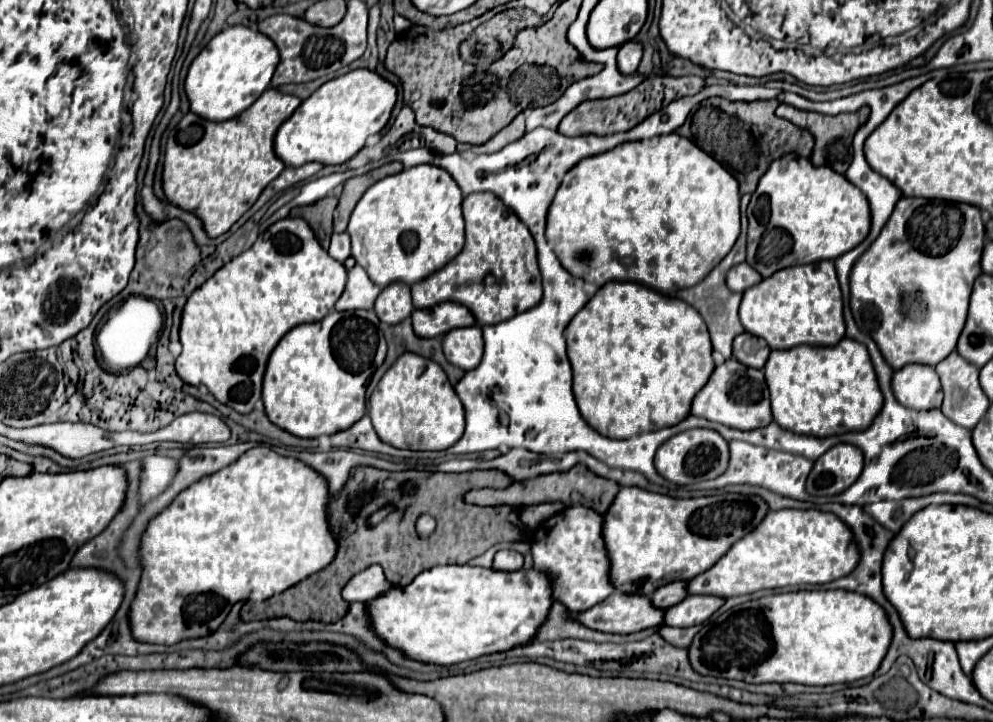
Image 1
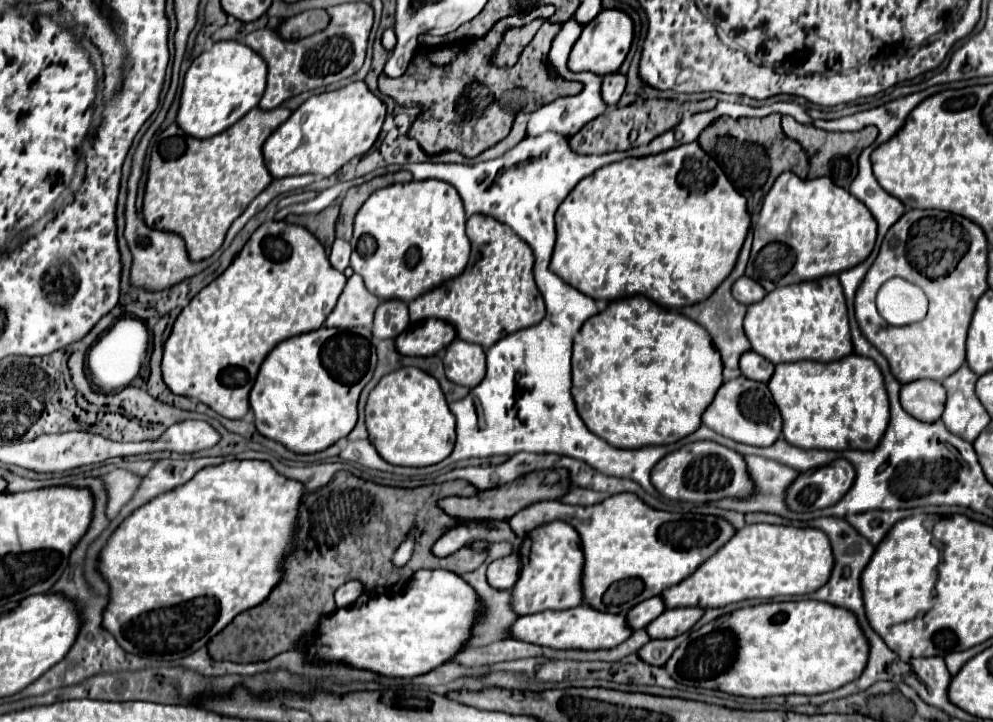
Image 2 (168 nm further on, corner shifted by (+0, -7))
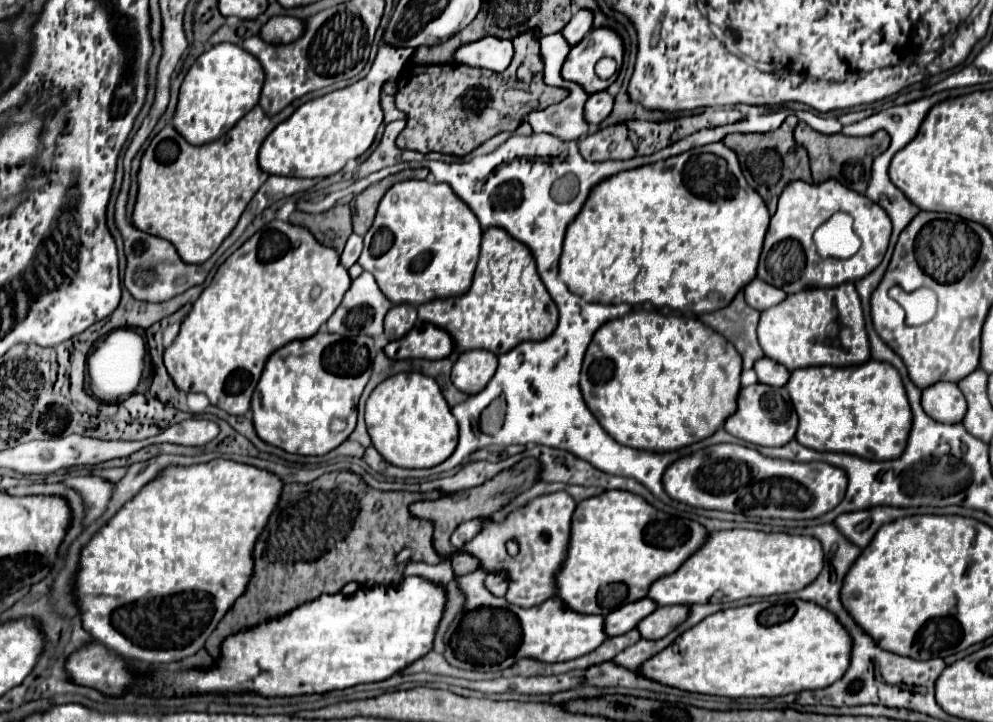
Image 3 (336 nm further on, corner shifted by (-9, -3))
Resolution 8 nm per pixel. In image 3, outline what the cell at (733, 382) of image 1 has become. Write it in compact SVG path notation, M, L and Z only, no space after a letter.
M760 382L744 386L738 394L736 406L736 412L724 422L724 430L732 436L754 446L782 446L794 438L798 428L798 416L794 414L794 406L784 386L776 388Z

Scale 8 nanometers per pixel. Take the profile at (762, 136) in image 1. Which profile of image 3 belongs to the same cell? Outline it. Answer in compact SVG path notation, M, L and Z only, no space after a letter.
M792 114L784 120L784 124L778 130L772 130L768 134L728 134L722 140L728 148L732 148L736 152L746 182L764 198L770 214L776 212L778 196L788 182L792 182L792 180L812 182L808 152L804 146L798 146L794 140L796 124L798 124L798 118Z

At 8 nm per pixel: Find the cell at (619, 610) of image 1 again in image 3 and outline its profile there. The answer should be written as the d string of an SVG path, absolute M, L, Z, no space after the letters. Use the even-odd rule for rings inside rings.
M478 568L472 574L460 576L460 588L466 594L466 614L454 634L454 650L458 658L474 664L488 664L492 670L512 666L524 656L532 656L544 662L564 662L594 652L608 640L604 632L604 618L592 614L580 614L570 610L560 598L550 598L534 608L518 608L488 592L484 586L486 570ZM516 620L516 622L514 622Z

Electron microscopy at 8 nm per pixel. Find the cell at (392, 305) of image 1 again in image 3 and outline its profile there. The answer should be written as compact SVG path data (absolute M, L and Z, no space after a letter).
M412 304L392 306L384 320L384 334L388 340L398 340L412 330L416 322L416 308Z

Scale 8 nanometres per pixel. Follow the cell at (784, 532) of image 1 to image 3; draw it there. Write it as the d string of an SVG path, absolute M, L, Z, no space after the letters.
M724 530L712 532L710 542L690 556L678 574L660 578L650 586L648 598L658 606L668 604L708 604L708 602L734 602L748 596L772 596L798 592L812 584L824 566L822 542L814 536L794 536L786 532L760 532L760 530Z

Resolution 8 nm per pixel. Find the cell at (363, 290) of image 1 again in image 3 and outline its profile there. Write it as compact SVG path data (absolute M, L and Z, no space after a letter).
M362 272L346 292L342 304L326 322L328 332L342 336L354 334L382 334L382 322L386 312L392 308L392 302L382 294L374 276Z

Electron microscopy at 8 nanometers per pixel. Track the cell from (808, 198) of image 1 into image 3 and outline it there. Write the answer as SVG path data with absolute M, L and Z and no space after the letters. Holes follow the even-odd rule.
M802 180L790 182L778 198L778 210L770 220L764 248L758 262L758 278L784 290L786 294L802 292L806 288L830 288L842 282L854 282L870 274L884 258L892 232L892 222L888 214L870 198L842 186L836 180L826 180L822 184L808 184ZM846 212L854 218L854 230L862 240L860 250L846 258L822 258L816 252L812 234L824 224L832 214Z

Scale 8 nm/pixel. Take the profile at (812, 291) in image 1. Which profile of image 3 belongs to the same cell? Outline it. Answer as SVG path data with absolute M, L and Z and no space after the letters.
M852 282L790 294L778 306L764 310L758 322L758 340L764 354L788 370L824 364L850 366L870 358L862 306Z

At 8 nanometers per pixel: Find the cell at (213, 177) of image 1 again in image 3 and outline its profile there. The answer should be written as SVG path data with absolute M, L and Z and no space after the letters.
M254 106L252 112L248 112L228 134L224 134L220 140L214 140L210 144L202 146L190 146L172 124L162 128L146 148L142 156L142 166L138 174L138 200L136 210L132 216L132 222L136 228L170 240L184 262L188 264L202 264L206 262L224 242L224 238L234 230L238 224L242 212L246 210L252 196L258 192L258 188L268 180L270 174L266 174L258 164L258 152L266 136L284 122L294 112L294 106L284 108L276 116L266 116L260 106Z

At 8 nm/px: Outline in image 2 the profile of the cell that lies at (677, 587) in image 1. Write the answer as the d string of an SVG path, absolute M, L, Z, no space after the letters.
M655 596L655 598L649 598L649 600L633 606L633 610L629 610L625 618L629 620L631 630L639 630L639 628L645 628L651 620L655 620L663 610L665 610L663 600L659 596Z

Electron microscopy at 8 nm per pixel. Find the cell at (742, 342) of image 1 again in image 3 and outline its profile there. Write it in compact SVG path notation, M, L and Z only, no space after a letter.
M766 356L754 364L754 370L758 374L758 382L766 382L768 386L784 386L790 378L790 372L786 366L778 364Z

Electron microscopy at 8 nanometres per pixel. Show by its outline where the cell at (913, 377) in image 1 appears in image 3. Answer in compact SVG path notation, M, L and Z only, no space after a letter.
M938 382L922 390L922 408L936 422L956 424L966 414L966 400L954 382Z

